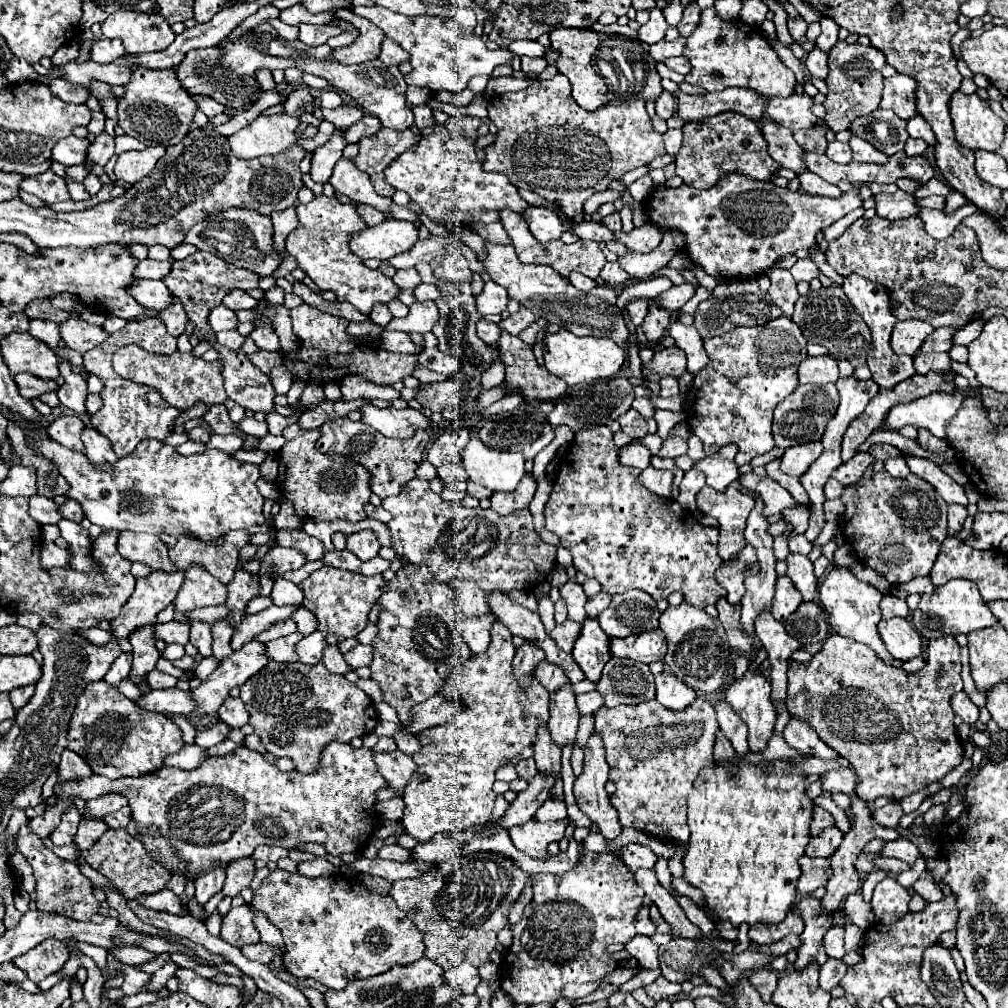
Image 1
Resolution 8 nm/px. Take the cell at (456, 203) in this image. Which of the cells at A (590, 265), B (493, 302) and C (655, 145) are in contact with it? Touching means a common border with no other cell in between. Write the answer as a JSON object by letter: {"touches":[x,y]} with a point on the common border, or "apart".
{"A":{"touches":[509,209]},"B":"apart","C":{"touches":[501,173]}}

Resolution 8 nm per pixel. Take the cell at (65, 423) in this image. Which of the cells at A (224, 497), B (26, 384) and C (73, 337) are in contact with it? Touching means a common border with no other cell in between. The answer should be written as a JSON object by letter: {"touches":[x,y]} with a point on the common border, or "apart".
{"A":{"touches":[65,446]},"B":"apart","C":"apart"}

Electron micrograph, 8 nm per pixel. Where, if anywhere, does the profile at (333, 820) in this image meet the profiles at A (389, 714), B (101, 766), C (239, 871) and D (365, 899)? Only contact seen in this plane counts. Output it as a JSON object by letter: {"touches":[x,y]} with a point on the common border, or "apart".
{"A":"apart","B":{"touches":[126,776]},"C":{"touches":[239,857]},"D":"apart"}

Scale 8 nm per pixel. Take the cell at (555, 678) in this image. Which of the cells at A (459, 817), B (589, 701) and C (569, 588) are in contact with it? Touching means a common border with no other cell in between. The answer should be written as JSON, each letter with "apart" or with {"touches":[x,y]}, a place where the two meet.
{"A":{"touches":[542,684]},"B":"apart","C":"apart"}

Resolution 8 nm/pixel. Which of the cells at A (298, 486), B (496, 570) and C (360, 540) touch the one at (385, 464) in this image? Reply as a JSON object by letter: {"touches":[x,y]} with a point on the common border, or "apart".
{"A":{"touches":[345,456]},"B":{"touches":[401,489]},"C":"apart"}

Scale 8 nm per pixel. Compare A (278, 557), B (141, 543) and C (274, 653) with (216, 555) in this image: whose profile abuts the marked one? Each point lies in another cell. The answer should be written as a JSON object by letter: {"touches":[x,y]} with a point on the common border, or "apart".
{"A":"apart","B":{"touches":[171,560]},"C":"apart"}

